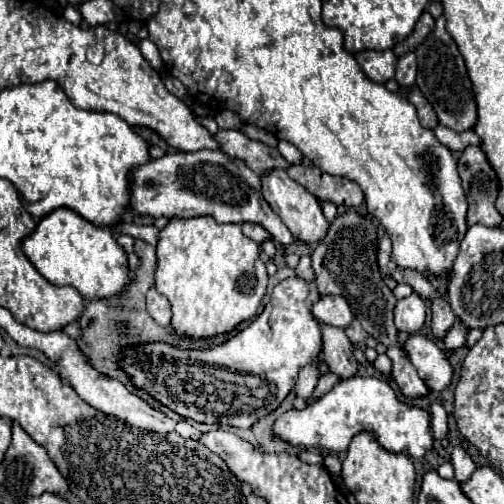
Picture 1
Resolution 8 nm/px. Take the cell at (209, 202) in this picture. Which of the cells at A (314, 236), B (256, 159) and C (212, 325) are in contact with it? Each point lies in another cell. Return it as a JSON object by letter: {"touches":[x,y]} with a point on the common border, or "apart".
{"A":{"touches":[274,211]},"B":{"touches":[242,161]},"C":{"touches":[206,215]}}

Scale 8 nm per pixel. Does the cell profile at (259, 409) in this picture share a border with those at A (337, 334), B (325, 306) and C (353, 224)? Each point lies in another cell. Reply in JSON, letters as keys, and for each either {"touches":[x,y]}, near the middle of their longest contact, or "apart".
{"A":{"touches":[321,339]},"B":{"touches":[311,311]},"C":{"touches":[316,288]}}

